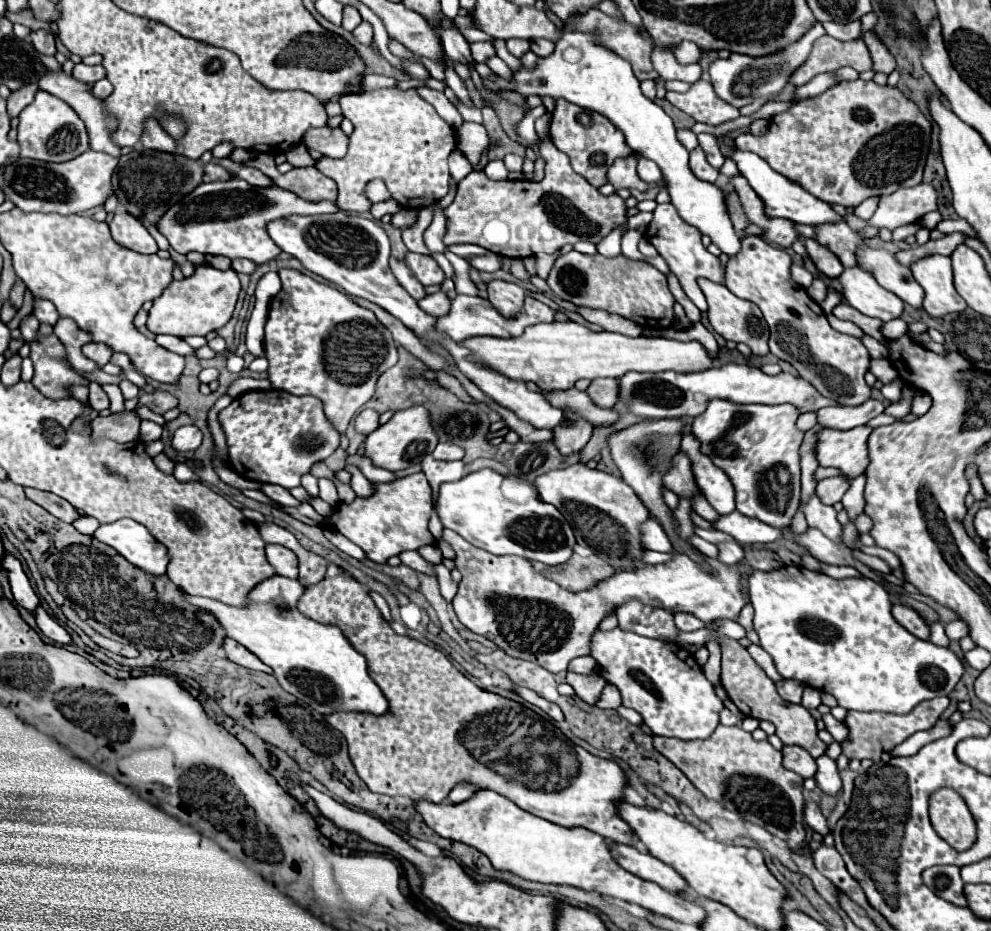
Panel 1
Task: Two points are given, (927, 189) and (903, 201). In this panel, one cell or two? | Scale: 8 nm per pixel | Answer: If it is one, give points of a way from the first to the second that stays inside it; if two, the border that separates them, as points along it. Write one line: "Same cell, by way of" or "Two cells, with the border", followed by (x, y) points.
Same cell, by way of (917, 195)

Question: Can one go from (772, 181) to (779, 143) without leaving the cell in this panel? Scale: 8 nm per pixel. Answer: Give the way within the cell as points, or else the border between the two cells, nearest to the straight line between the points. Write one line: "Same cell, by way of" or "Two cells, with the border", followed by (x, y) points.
Two cells, with the border (735, 146), (742, 151), (757, 154), (773, 170), (782, 174), (785, 178), (796, 182), (819, 200), (831, 205)

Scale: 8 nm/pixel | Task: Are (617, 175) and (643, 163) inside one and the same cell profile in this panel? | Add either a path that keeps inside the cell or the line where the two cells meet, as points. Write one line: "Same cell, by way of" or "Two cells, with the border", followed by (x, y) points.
Two cells, with the border (640, 156), (637, 165), (638, 176), (648, 184), (657, 184), (657, 182), (660, 182), (663, 179)

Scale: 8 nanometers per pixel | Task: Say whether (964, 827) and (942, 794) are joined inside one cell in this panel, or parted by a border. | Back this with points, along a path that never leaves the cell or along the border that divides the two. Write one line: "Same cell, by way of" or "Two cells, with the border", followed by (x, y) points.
Same cell, by way of (967, 819)

